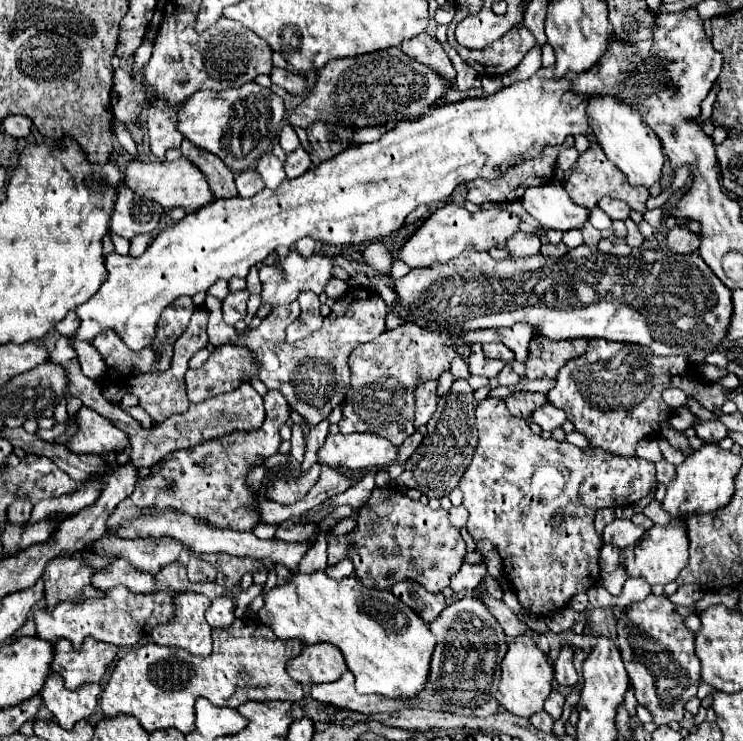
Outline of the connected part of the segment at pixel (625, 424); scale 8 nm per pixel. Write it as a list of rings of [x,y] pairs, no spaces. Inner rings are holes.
[[[591,339],[589,345],[587,345],[587,351],[581,357],[571,359],[559,371],[559,375],[555,379],[555,387],[547,393],[547,399],[557,409],[563,409],[567,413],[567,419],[575,425],[575,429],[579,433],[583,433],[591,441],[591,447],[601,447],[605,451],[627,457],[627,455],[633,455],[635,443],[639,439],[643,439],[647,435],[657,437],[659,425],[669,419],[671,407],[667,407],[663,403],[661,391],[665,387],[671,387],[671,385],[685,387],[687,395],[693,395],[709,411],[719,409],[723,405],[723,401],[727,399],[723,387],[709,383],[709,381],[703,383],[689,369],[689,361],[687,361],[685,355],[681,355],[681,357],[655,357],[655,355],[649,355],[649,351],[645,347],[629,345],[629,343],[607,343],[607,339]]]

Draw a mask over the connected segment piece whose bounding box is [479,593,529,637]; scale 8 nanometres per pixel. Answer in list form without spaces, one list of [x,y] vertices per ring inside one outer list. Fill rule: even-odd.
[[[481,593],[479,597],[485,599],[487,607],[491,607],[491,613],[497,617],[497,621],[499,621],[501,627],[503,627],[503,631],[505,631],[509,637],[519,637],[519,635],[529,633],[529,625],[523,623],[503,601],[493,599],[493,597],[487,595],[487,593]]]

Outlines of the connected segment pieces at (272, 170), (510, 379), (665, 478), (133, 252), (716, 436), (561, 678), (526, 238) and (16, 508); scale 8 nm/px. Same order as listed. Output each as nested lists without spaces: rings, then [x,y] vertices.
[[[267,153],[259,159],[257,163],[257,171],[261,173],[265,185],[269,189],[275,189],[279,187],[283,181],[287,181],[287,175],[285,175],[285,169],[283,169],[283,163],[273,155],[273,153]]]
[[[505,365],[505,367],[501,369],[499,377],[497,377],[499,385],[515,385],[515,383],[519,383],[519,379],[521,379],[521,377],[519,377],[509,365]]]
[[[661,459],[655,463],[655,469],[657,469],[657,481],[659,483],[669,483],[673,477],[675,477],[675,465],[671,465],[669,461]]]
[[[141,234],[135,236],[130,241],[131,249],[129,255],[133,257],[139,257],[142,255],[146,247],[150,244],[150,240],[152,240],[152,234]]]
[[[715,419],[715,421],[701,421],[693,429],[697,431],[697,437],[701,441],[705,441],[705,443],[707,441],[715,441],[717,443],[723,437],[727,437],[727,427],[719,419]]]
[[[565,643],[565,645],[559,649],[559,655],[557,655],[553,667],[555,667],[557,681],[559,681],[561,685],[575,685],[575,683],[579,681],[577,671],[575,671],[575,667],[573,667],[573,649],[571,649],[571,645]]]
[[[517,231],[511,239],[507,239],[507,253],[513,259],[523,259],[523,257],[531,257],[531,255],[539,255],[539,237],[537,235],[529,235],[529,233],[521,233]]]
[[[17,499],[15,503],[11,503],[9,511],[7,511],[7,521],[15,523],[15,525],[25,525],[29,515],[31,515],[31,501],[29,499]]]

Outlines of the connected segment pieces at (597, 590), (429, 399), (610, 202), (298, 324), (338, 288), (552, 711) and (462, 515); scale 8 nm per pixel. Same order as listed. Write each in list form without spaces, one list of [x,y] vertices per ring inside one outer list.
[[[593,585],[589,591],[587,591],[587,595],[589,595],[589,605],[591,607],[609,607],[609,605],[615,605],[615,597],[607,591],[607,589],[603,589],[601,585]]]
[[[429,379],[415,387],[415,427],[425,425],[435,413],[437,405],[437,379]]]
[[[603,197],[599,201],[599,207],[611,217],[611,219],[619,219],[619,221],[625,221],[629,219],[631,215],[631,207],[627,207],[627,203],[619,201],[619,199],[613,199],[613,197]]]
[[[311,291],[299,295],[299,305],[301,305],[301,313],[299,317],[285,329],[287,333],[287,343],[295,343],[299,339],[305,339],[309,333],[313,333],[315,329],[321,327],[323,317],[319,313],[319,297],[311,295]]]
[[[331,279],[331,283],[327,283],[327,289],[325,289],[327,297],[331,299],[341,299],[347,291],[349,291],[349,285],[341,279]]]
[[[553,689],[551,695],[549,695],[547,701],[545,701],[545,711],[547,711],[553,719],[559,719],[559,715],[561,715],[561,711],[563,711],[563,703],[565,703],[565,697],[563,697],[557,689]]]
[[[463,505],[451,507],[449,509],[449,519],[451,519],[451,525],[455,525],[457,529],[463,529],[465,523],[467,523],[467,509]]]

